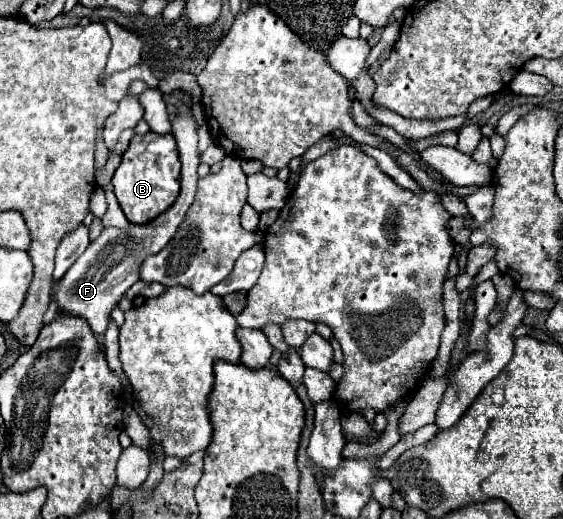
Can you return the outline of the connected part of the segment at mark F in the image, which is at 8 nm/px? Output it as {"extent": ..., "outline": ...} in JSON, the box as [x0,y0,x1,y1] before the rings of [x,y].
{"extent":[54,114,200,336],"outline":[[[192,114],[186,118],[176,116],[172,122],[172,134],[176,138],[180,162],[182,162],[182,188],[180,188],[178,200],[166,212],[162,212],[158,218],[154,218],[150,224],[140,224],[140,226],[130,224],[128,228],[104,228],[102,234],[94,242],[90,242],[86,252],[62,276],[58,290],[54,292],[60,312],[68,312],[68,314],[86,318],[88,324],[92,326],[92,330],[100,336],[106,334],[106,330],[108,330],[112,308],[120,302],[124,292],[140,280],[140,274],[138,274],[140,264],[144,264],[144,260],[148,256],[154,256],[170,242],[170,238],[176,234],[186,210],[194,202],[196,182],[198,182],[196,168],[200,164],[198,150],[196,150],[196,144],[198,144],[196,130],[198,130],[198,124]]]}

